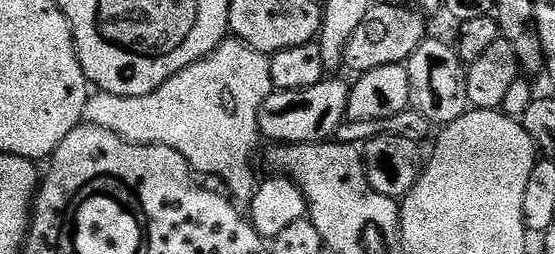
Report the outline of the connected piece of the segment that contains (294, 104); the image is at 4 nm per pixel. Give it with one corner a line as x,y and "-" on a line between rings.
327,76
322,81
312,84
312,88
299,90
275,90
264,100
258,114
258,129
263,139
271,138
274,144
297,144
300,142
321,142
329,139
346,118
346,105
350,95
350,86
342,83
338,76

